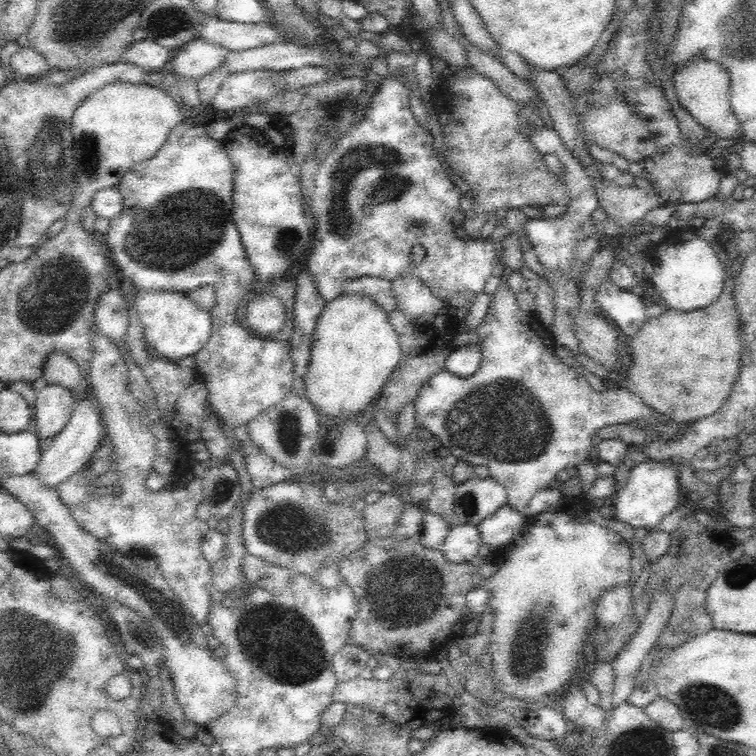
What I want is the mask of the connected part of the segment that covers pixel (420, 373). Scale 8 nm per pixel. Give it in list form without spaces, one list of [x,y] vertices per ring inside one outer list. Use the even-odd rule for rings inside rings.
[[[400,309],[393,310],[388,313],[390,323],[392,323],[395,332],[398,334],[400,348],[402,354],[389,374],[386,384],[380,391],[380,398],[376,398],[374,406],[371,407],[375,425],[380,428],[388,440],[398,448],[403,448],[408,438],[397,434],[396,424],[398,422],[398,414],[404,410],[404,407],[410,402],[414,402],[418,396],[422,384],[426,382],[433,374],[440,372],[445,368],[446,358],[454,352],[456,346],[452,343],[452,339],[464,329],[462,327],[462,319],[455,315],[445,312],[448,326],[444,328],[434,328],[426,325],[420,320],[410,320]]]

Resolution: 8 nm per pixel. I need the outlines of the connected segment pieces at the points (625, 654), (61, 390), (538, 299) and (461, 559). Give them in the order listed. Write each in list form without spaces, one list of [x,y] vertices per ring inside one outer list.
[[[668,590],[656,592],[652,594],[651,603],[647,613],[643,616],[640,626],[637,631],[632,635],[629,643],[622,649],[620,654],[611,663],[613,664],[614,674],[616,674],[616,684],[614,684],[614,694],[612,694],[612,708],[616,709],[620,704],[627,703],[627,699],[631,696],[632,692],[637,686],[636,676],[642,666],[642,661],[648,654],[652,653],[663,628],[666,626],[673,609],[673,596]]]
[[[47,384],[37,390],[32,410],[36,416],[33,431],[38,438],[57,435],[70,420],[78,399],[72,390],[56,384]]]
[[[525,265],[519,268],[521,275],[526,279],[527,290],[535,294],[535,313],[538,318],[548,327],[554,322],[554,291],[548,279],[538,276],[536,272],[528,269]]]
[[[460,523],[450,527],[439,549],[452,563],[469,563],[478,555],[480,545],[482,541],[477,525]]]

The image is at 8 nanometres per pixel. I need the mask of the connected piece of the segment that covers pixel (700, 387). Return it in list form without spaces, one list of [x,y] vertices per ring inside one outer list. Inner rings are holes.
[[[723,290],[716,302],[690,312],[663,310],[620,348],[620,353],[632,358],[628,380],[626,375],[622,379],[624,385],[672,422],[685,425],[713,415],[722,408],[738,378],[742,342],[732,294]]]

